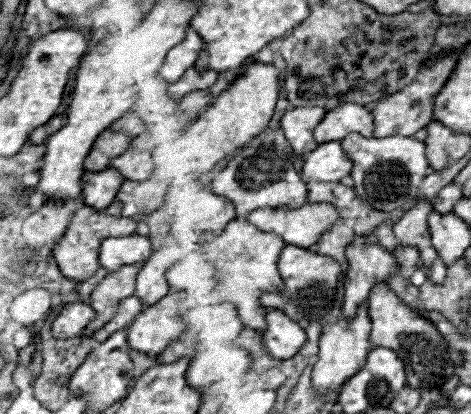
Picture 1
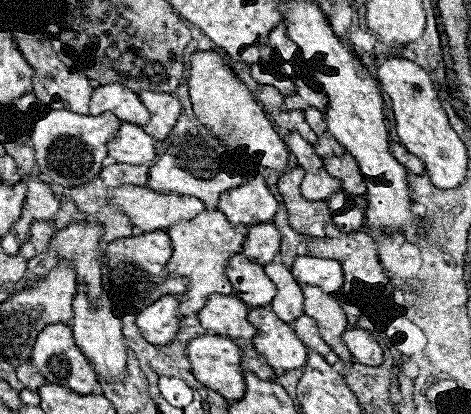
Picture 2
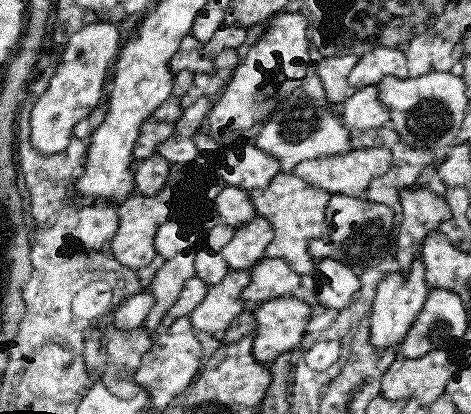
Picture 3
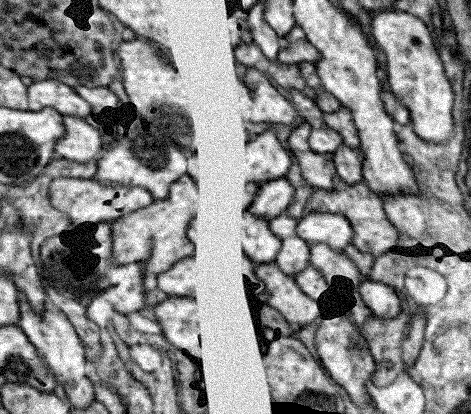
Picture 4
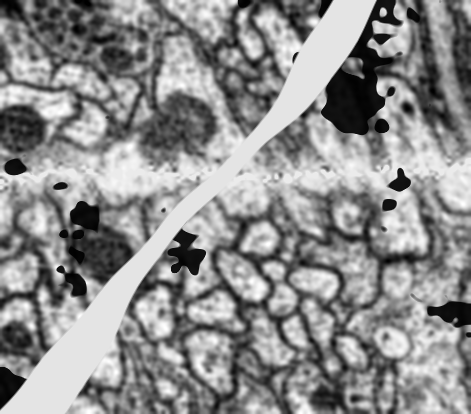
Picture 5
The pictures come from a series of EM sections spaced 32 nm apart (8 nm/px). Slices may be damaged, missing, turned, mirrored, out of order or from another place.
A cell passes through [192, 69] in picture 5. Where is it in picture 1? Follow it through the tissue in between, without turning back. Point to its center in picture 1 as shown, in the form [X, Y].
[242, 110]

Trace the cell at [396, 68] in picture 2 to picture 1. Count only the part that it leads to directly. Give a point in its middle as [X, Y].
[37, 90]

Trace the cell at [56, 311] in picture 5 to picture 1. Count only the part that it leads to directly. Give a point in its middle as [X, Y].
[343, 344]

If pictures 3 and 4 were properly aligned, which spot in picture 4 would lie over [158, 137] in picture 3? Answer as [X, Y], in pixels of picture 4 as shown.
[338, 126]

